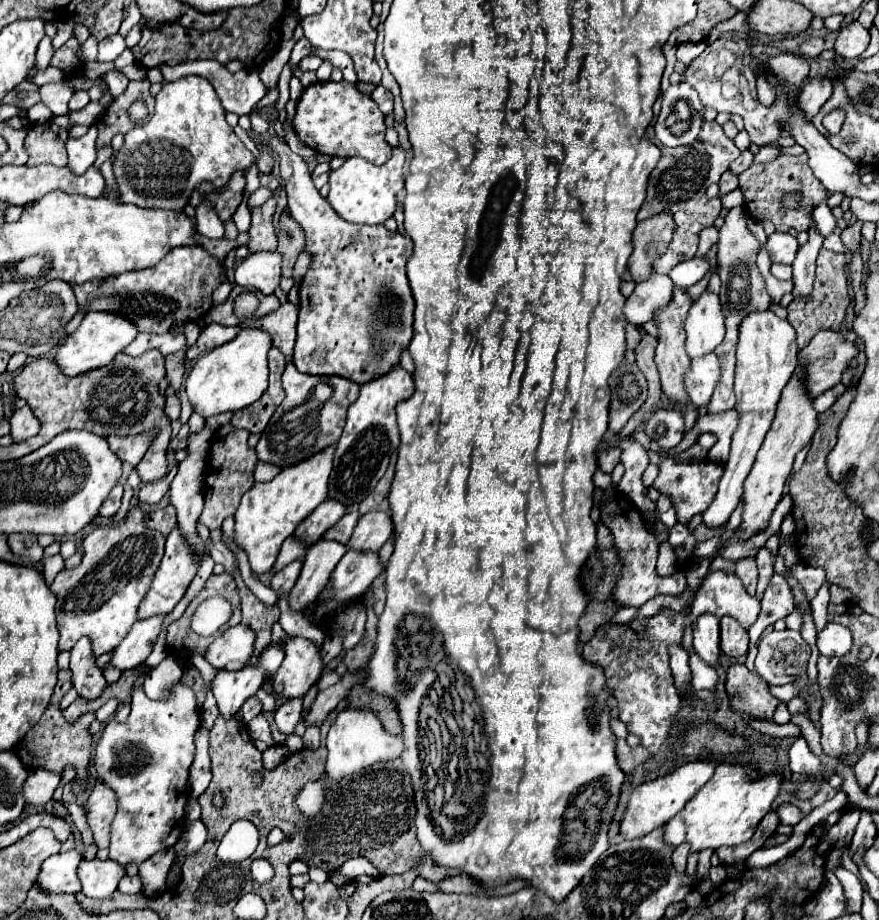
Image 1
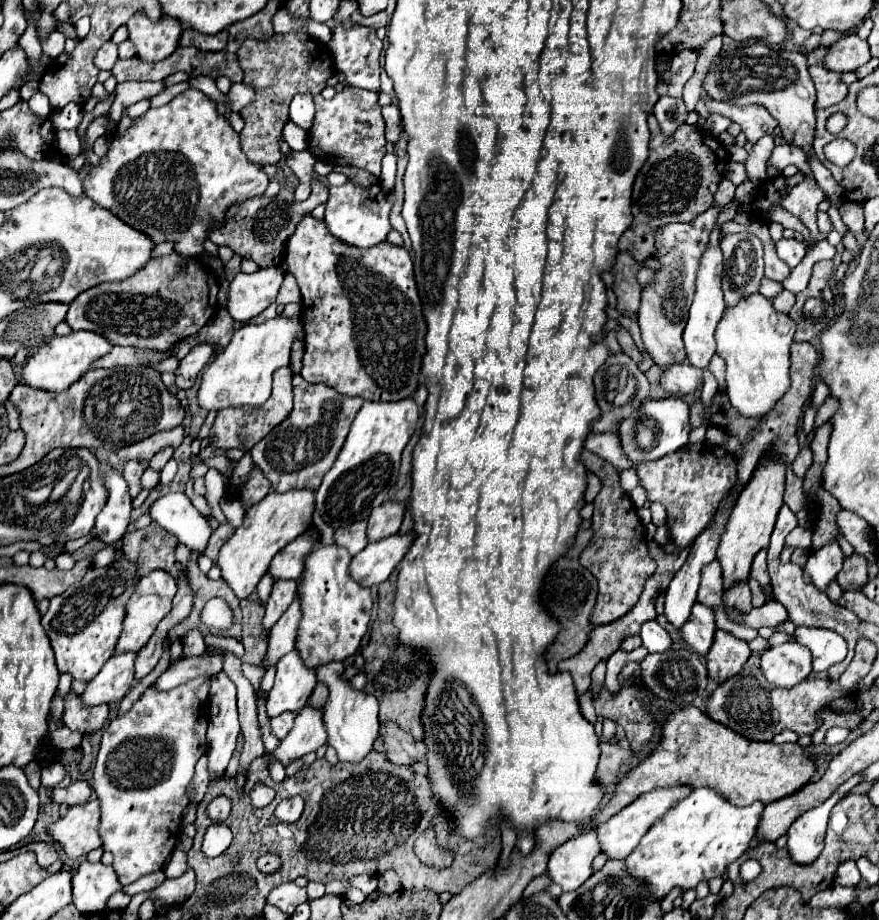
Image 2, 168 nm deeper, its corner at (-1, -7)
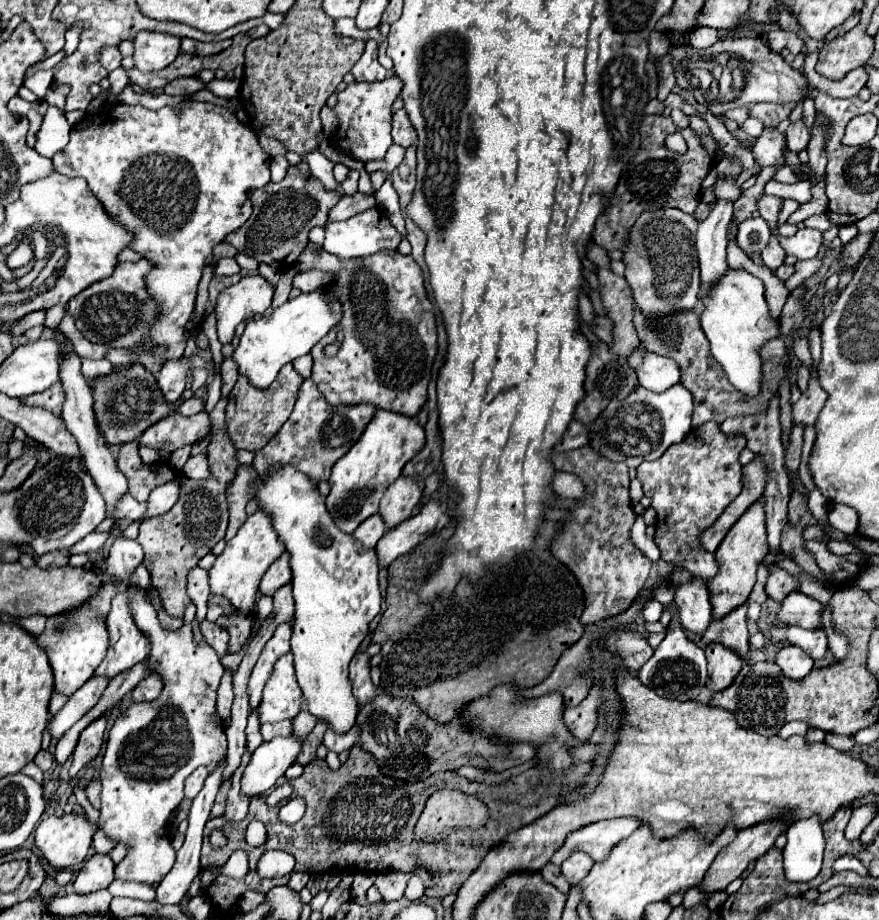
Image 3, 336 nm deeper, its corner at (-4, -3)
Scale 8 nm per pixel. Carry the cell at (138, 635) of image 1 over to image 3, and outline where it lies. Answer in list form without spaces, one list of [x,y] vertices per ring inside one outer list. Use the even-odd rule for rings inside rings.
[[[90,678],[82,688],[78,688],[68,698],[68,702],[60,708],[60,712],[56,712],[50,718],[48,728],[50,728],[52,740],[60,740],[64,736],[64,732],[70,730],[100,700],[100,696],[102,696],[106,686],[108,686],[108,680]]]

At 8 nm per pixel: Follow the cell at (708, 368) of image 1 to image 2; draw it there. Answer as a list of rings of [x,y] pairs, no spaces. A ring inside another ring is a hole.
[[[677,364],[661,374],[661,386],[673,396],[697,394],[703,386],[703,370],[691,364]]]

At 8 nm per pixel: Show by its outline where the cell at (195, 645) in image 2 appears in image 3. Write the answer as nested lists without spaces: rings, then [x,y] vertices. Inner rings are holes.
[[[192,568],[188,574],[188,596],[196,604],[195,620],[199,623],[206,618],[206,608],[208,608],[208,598],[210,598],[210,585],[208,570],[203,568]]]

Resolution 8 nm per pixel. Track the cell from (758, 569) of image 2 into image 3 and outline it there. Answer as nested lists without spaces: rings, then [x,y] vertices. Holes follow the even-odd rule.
[[[770,564],[768,570],[770,570],[770,576],[768,576],[766,592],[768,592],[768,596],[770,596],[772,600],[780,602],[780,600],[784,600],[790,592],[798,592],[798,590],[800,590],[800,582],[798,582],[794,576],[790,576],[786,570],[782,570],[780,566]]]

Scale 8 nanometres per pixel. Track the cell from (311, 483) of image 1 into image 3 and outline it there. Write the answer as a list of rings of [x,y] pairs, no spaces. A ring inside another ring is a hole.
[[[262,512],[252,514],[242,524],[238,534],[226,544],[226,550],[216,558],[212,568],[208,570],[210,572],[210,592],[228,598],[230,604],[238,610],[252,612],[256,606],[258,584],[260,584],[262,576],[268,570],[268,566],[276,558],[280,558],[282,552],[284,552],[284,544],[280,544],[280,540],[276,540],[276,534],[272,532],[272,522]]]

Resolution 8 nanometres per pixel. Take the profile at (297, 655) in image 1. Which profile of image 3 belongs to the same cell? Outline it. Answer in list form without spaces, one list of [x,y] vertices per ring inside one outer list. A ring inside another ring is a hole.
[[[284,654],[276,660],[274,670],[264,686],[262,702],[258,706],[260,722],[292,720],[302,708],[302,692],[296,682],[292,654]]]

